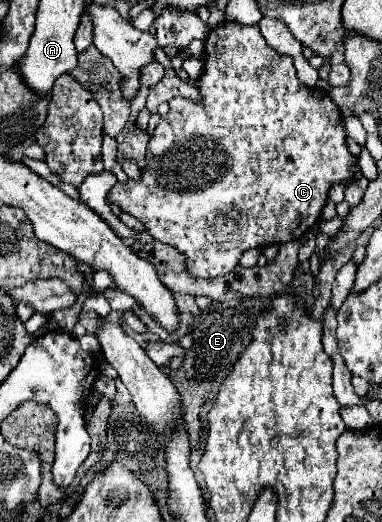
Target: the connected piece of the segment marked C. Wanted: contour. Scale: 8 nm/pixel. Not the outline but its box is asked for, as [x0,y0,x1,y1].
[107,22,363,278]

